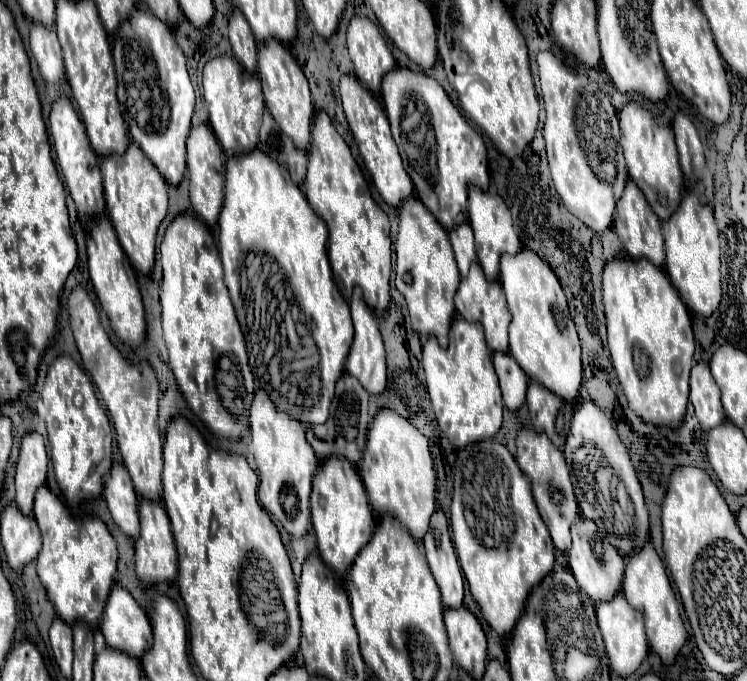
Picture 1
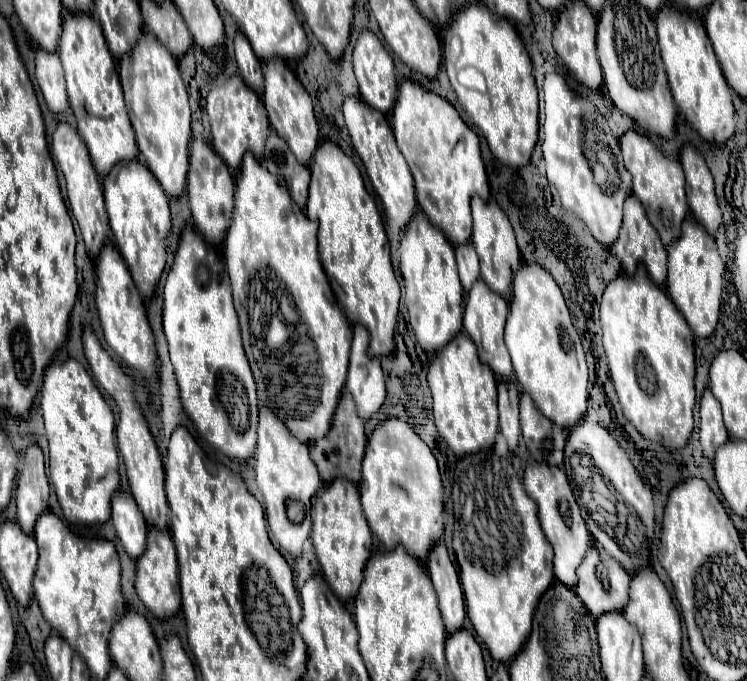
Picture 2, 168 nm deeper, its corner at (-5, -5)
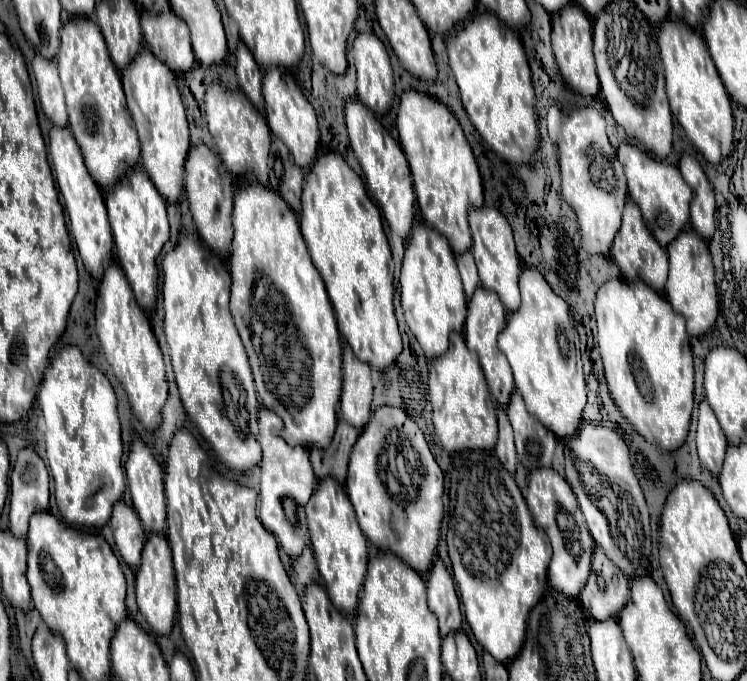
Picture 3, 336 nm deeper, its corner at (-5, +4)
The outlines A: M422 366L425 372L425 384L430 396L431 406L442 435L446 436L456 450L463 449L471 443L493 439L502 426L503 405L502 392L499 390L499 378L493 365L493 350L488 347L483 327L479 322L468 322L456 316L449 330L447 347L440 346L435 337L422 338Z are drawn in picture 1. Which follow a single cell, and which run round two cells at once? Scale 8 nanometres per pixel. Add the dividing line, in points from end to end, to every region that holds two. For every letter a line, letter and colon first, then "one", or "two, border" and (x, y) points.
A: one

